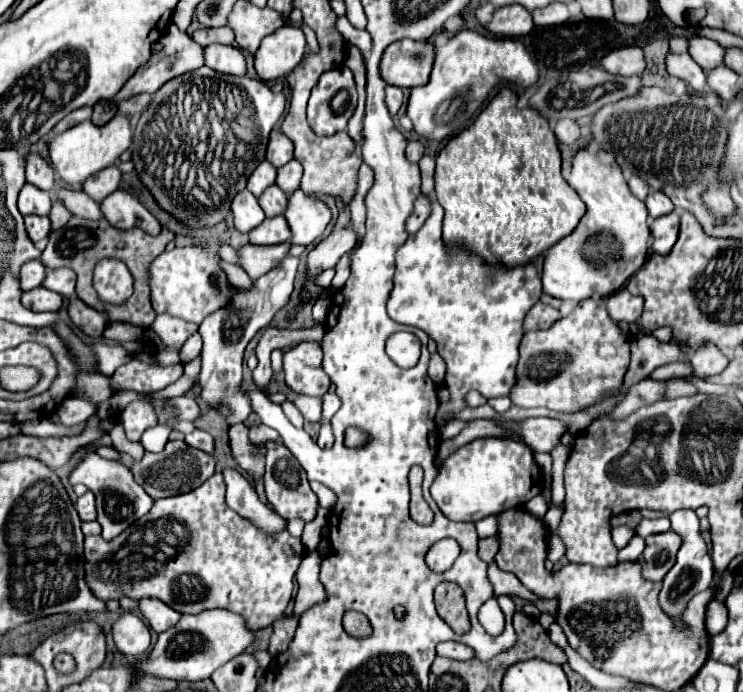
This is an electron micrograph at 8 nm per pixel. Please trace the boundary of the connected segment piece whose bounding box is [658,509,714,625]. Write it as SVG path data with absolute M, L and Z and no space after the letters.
M680 509L680 511L674 511L670 515L670 521L672 521L672 529L682 535L682 547L678 551L676 565L670 569L670 573L662 581L662 589L660 589L658 601L660 601L660 607L674 619L674 623L680 625L682 611L686 609L686 603L696 593L704 591L710 585L712 575L714 575L714 567L712 567L712 559L708 555L706 541L700 535L700 521L698 521L696 513L692 509Z

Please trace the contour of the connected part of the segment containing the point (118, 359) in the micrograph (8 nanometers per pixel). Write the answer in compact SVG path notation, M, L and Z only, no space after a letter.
M96 341L92 349L98 355L98 371L104 375L112 375L118 367L122 367L122 363L130 363L130 353L124 347Z

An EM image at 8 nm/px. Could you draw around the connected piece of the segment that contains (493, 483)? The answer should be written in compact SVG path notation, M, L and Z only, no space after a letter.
M474 439L458 447L442 463L430 493L440 511L452 521L480 521L506 509L526 505L544 489L544 477L530 449L512 439Z

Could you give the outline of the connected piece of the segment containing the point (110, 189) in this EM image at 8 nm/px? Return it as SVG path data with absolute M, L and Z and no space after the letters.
M112 165L112 167L98 171L98 175L92 175L90 179L86 179L82 189L86 191L86 195L90 195L92 199L96 199L100 203L104 197L108 197L110 193L114 193L118 189L120 177L122 177L122 173L118 171L116 165Z

